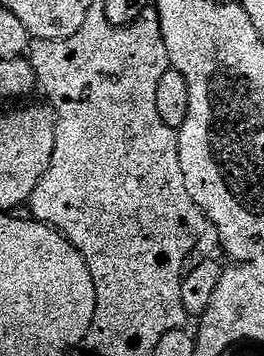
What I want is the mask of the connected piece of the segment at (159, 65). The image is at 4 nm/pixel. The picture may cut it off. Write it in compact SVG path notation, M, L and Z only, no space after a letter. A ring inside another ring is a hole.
M89 18L85 23L83 23L83 29L77 34L73 34L73 38L65 38L64 40L52 40L50 38L39 38L34 41L33 47L29 53L29 61L34 68L37 70L37 74L42 77L42 83L45 86L45 90L42 95L44 97L52 100L55 105L53 105L54 111L57 113L57 131L59 133L59 146L55 149L55 161L51 164L51 170L47 173L46 178L40 182L37 186L37 190L31 195L29 201L29 209L31 208L30 215L34 219L38 220L40 224L47 224L50 228L55 228L59 232L62 232L79 252L82 253L87 259L87 265L91 268L91 272L95 275L95 287L97 289L97 309L101 312L105 312L105 322L97 322L99 324L105 324L105 326L129 326L129 332L153 332L155 328L155 334L157 332L165 333L165 330L172 332L178 328L183 328L186 325L186 321L189 320L189 315L185 306L183 305L183 289L184 289L184 277L185 273L188 271L189 263L187 264L187 259L191 256L191 251L199 244L199 239L203 236L203 231L209 228L209 221L203 212L199 208L199 203L196 202L192 196L192 191L189 187L189 176L185 171L185 165L183 163L183 157L181 155L181 136L178 131L175 132L170 128L169 125L163 121L163 112L159 109L159 83L167 76L167 68L169 69L169 57L167 55L167 47L163 41L163 33L160 31L158 23L151 22L151 24L142 24L142 22L136 23L134 26L128 26L125 28L116 28L115 25L104 22L102 19L95 20L96 18Z

